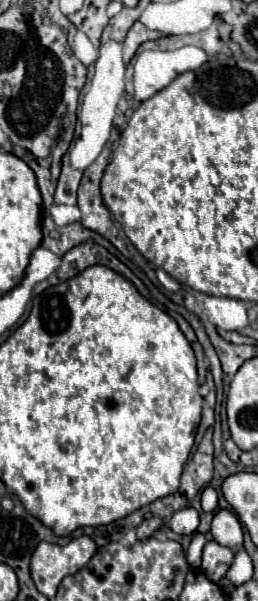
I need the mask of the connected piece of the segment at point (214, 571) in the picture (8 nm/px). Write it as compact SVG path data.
M210 540L204 550L202 550L202 572L204 576L208 576L208 580L212 582L220 582L220 578L224 576L224 572L230 568L234 560L234 552L230 548L220 546L218 542Z

